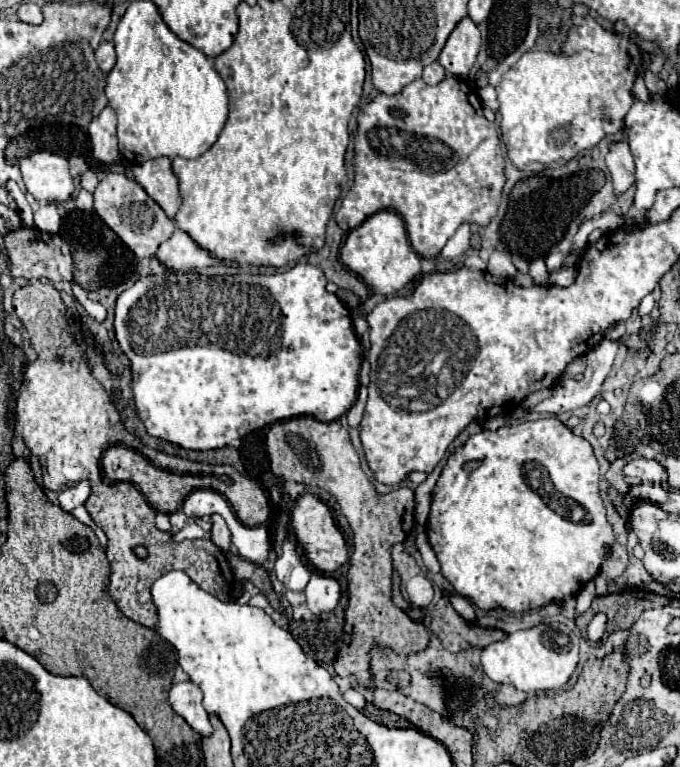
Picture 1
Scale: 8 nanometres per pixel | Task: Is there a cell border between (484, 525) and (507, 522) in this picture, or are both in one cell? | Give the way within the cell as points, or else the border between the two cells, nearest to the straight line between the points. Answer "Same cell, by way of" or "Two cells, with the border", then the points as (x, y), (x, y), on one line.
Same cell, by way of (495, 529)

